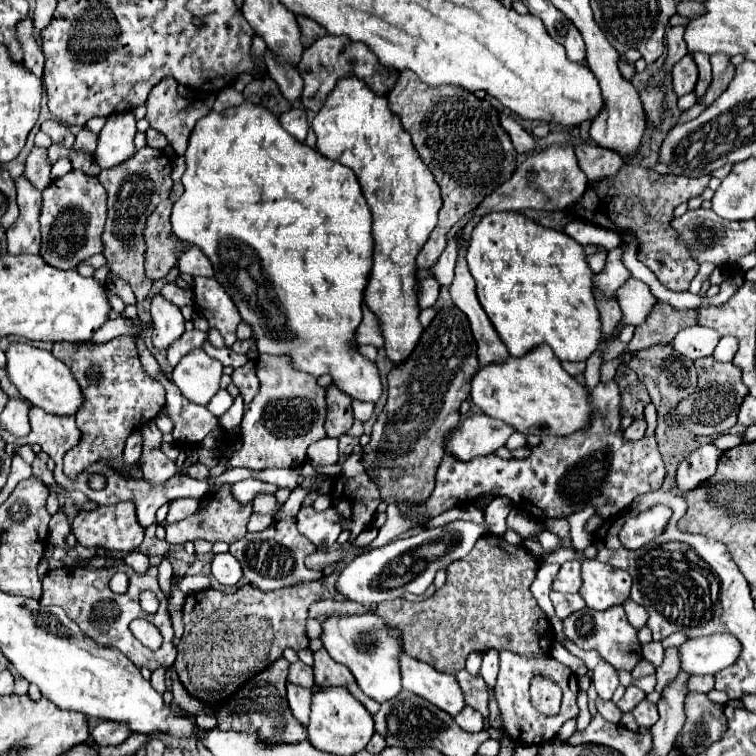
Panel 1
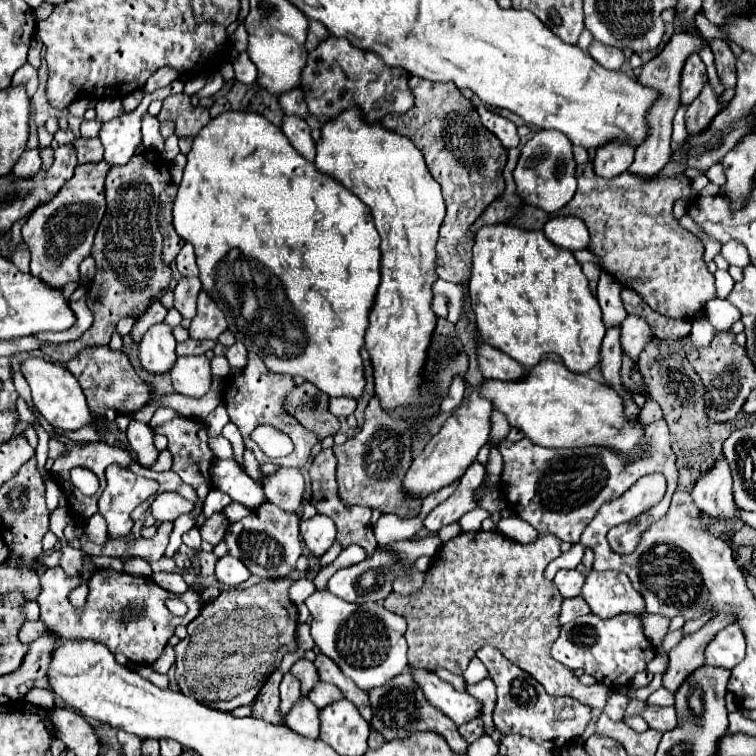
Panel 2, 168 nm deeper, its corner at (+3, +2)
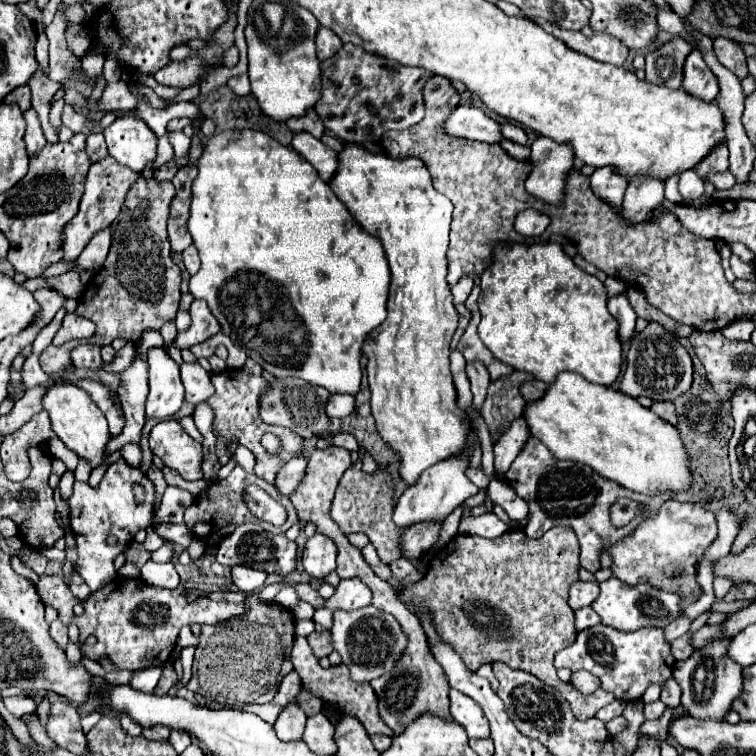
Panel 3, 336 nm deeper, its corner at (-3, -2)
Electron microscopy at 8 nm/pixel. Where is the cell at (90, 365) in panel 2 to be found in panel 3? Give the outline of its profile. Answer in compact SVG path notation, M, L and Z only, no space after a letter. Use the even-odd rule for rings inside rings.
M80 344L72 350L72 364L76 368L86 368L86 370L98 370L102 366L100 358L100 348L94 344Z

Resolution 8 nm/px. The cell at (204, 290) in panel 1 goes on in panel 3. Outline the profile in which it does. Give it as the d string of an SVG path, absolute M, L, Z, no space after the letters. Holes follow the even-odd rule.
M194 300L190 304L190 316L192 316L190 328L186 332L178 332L174 338L174 344L180 350L192 348L194 344L200 344L200 342L208 340L210 336L214 336L216 332L220 332L220 324L212 316L212 312L204 304L204 300Z

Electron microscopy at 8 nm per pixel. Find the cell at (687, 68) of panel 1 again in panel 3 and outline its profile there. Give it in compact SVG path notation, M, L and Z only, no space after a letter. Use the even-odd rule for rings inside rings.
M692 50L684 62L684 82L682 88L706 102L712 102L718 96L718 80L706 66L702 54L698 50Z

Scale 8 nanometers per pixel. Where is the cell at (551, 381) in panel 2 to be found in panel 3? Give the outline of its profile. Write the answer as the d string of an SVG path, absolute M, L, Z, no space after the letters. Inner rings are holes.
M558 374L542 400L526 404L524 418L530 434L544 442L558 460L586 464L596 474L632 492L646 496L662 492L680 494L692 486L690 462L678 428L660 420L634 398L614 388L592 384L580 374Z

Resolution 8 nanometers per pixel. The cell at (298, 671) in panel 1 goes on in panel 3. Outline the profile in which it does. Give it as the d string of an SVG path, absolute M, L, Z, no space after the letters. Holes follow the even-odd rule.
M288 704L286 710L280 714L278 722L274 724L274 730L280 740L284 742L298 742L302 740L304 734L304 724L306 724L306 714L298 704Z

